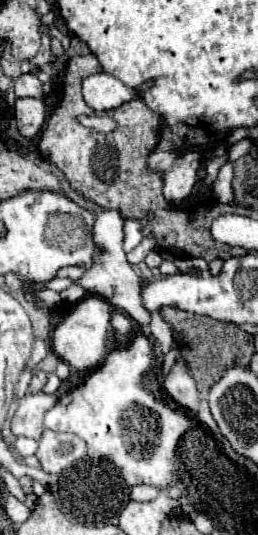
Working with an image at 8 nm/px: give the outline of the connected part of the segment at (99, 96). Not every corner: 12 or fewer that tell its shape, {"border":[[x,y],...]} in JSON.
{"border":[[108,73],[84,79],[86,105],[96,113],[140,99],[132,89]]}

